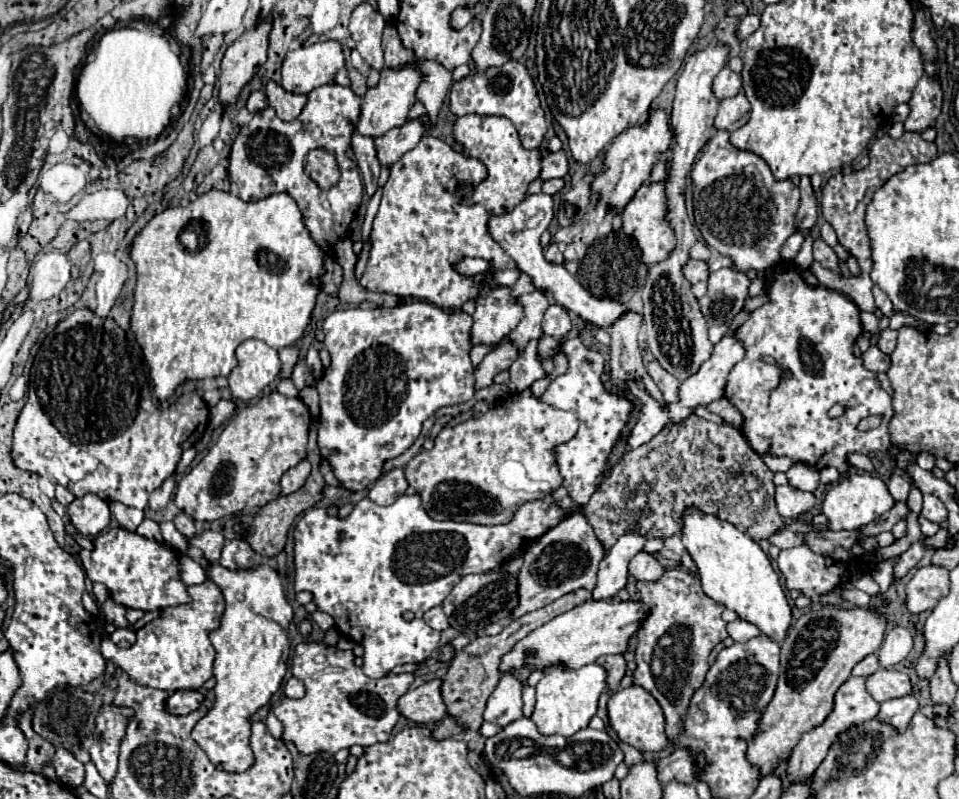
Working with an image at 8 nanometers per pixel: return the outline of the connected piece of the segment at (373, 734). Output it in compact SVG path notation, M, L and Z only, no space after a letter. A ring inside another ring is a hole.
M302 642L296 646L292 674L304 682L306 696L302 700L282 700L272 706L272 712L284 726L282 740L294 742L302 754L334 754L354 744L366 748L376 742L386 742L400 718L398 698L408 692L415 679L412 673L402 673L372 680L354 664L352 652L340 652L316 642Z

